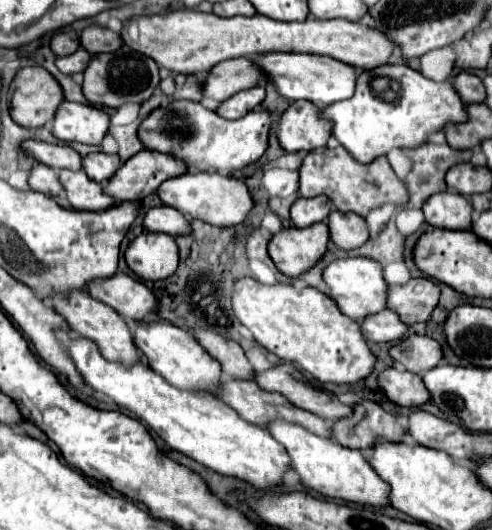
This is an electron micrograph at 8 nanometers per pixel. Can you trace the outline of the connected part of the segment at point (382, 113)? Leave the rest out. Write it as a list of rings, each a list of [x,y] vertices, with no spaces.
[[[385,65],[373,71],[361,71],[357,79],[357,91],[347,101],[337,101],[329,107],[323,107],[323,117],[333,121],[333,137],[359,161],[371,163],[381,155],[387,155],[391,149],[407,149],[407,147],[421,147],[427,143],[427,137],[435,131],[441,131],[449,123],[465,123],[467,111],[465,103],[461,101],[459,93],[455,91],[451,81],[431,81],[423,77],[419,71],[407,65]]]

